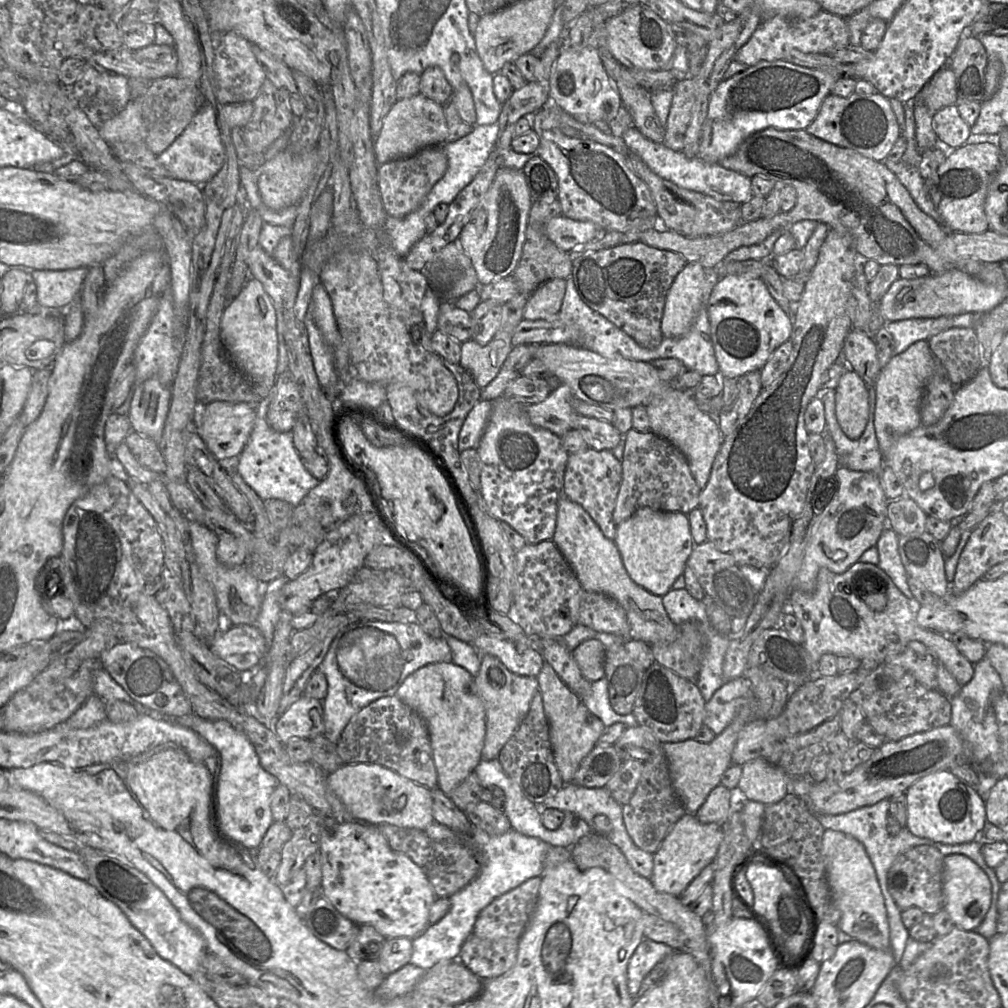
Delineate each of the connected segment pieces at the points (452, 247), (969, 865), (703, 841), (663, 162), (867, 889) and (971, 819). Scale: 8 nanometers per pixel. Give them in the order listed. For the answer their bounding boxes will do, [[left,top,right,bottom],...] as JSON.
[[421,240,479,301],[943,854,991,931],[650,813,723,896],[622,126,752,204],[822,829,890,949],[905,770,986,844]]

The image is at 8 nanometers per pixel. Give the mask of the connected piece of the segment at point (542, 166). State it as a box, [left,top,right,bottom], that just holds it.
[522,154,558,202]

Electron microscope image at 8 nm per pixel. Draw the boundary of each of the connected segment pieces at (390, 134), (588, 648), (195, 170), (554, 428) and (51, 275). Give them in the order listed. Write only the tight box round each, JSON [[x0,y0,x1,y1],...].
[[374,93,447,165],[572,639,606,682],[156,103,225,187],[525,384,573,437],[27,269,88,311]]

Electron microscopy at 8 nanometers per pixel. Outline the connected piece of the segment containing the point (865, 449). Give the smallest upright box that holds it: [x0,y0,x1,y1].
[817,386,883,474]

